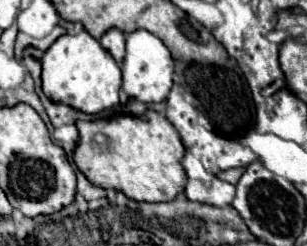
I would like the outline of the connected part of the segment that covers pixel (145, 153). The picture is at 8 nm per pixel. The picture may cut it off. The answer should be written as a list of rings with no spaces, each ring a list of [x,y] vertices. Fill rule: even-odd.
[[[155,110],[141,116],[115,116],[101,120],[77,120],[79,142],[73,152],[77,168],[101,188],[115,188],[137,202],[173,200],[185,186],[185,170],[181,156],[185,148],[173,124]]]

